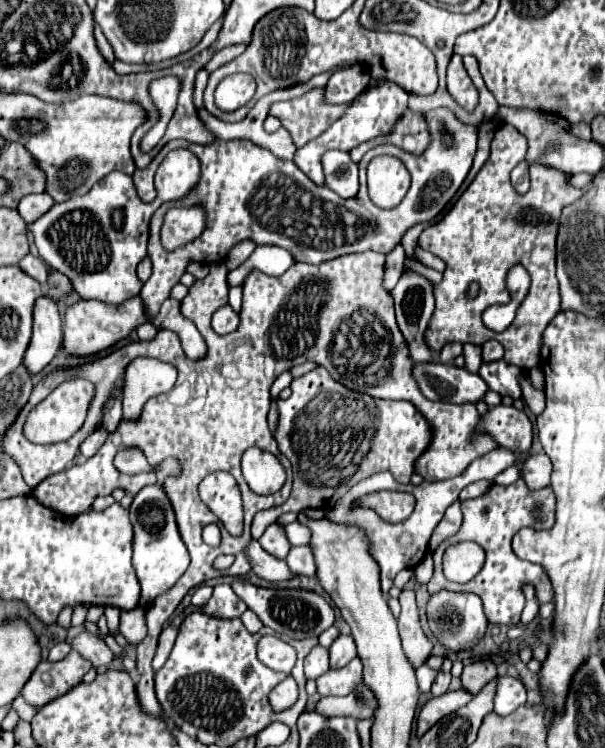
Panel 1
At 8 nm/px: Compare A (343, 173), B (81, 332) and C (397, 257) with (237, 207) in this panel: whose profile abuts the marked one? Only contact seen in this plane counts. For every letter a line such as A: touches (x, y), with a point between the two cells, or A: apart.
A: touches (346, 197)
B: touches (144, 307)
C: touches (393, 250)

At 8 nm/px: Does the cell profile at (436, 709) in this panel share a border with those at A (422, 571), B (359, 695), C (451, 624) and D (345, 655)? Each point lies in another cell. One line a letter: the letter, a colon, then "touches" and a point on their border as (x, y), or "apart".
A: apart
B: apart
C: apart
D: apart

